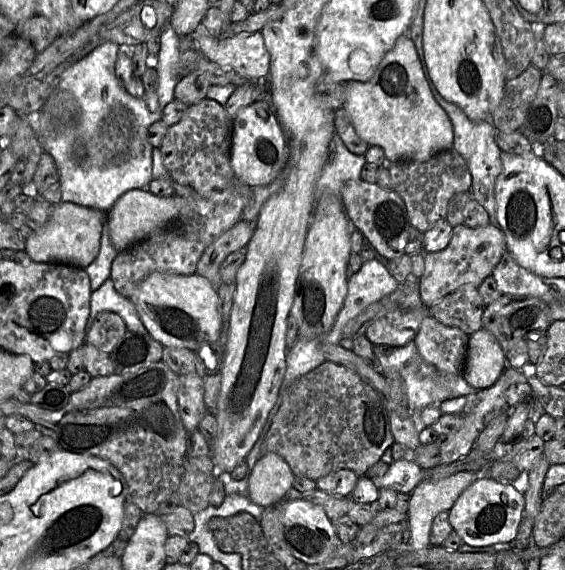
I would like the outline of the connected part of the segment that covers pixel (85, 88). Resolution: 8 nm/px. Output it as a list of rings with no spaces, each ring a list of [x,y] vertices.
[[[168,23],[161,34],[161,48],[157,58],[152,58],[152,65],[157,69],[159,84],[154,92],[145,92],[142,98],[135,98],[131,96],[124,86],[119,82],[116,73],[116,61],[120,50],[120,46],[112,41],[103,41],[97,47],[95,47],[88,55],[79,60],[77,63],[72,65],[62,76],[58,89],[68,91],[77,100],[79,105],[79,116],[78,123],[75,127],[62,128],[61,122],[51,115],[49,112],[43,110],[40,111],[38,117],[32,117],[32,126],[39,140],[40,147],[43,152],[50,154],[56,163],[59,172],[59,184],[61,186],[61,201],[72,202],[81,206],[96,208],[107,212],[111,209],[117,199],[131,189],[143,189],[146,188],[149,182],[152,180],[152,152],[153,146],[149,143],[147,139],[148,128],[155,122],[160,121],[162,118],[162,113],[166,105],[174,100],[175,88],[179,82],[179,44],[180,36],[175,32],[173,27]]]

